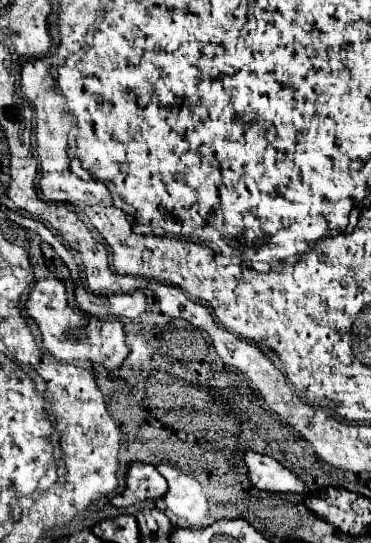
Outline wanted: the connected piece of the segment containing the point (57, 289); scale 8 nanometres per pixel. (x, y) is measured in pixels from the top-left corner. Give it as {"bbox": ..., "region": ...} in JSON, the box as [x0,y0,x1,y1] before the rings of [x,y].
{"bbox":[27,277,129,371],"region":[[[43,277],[35,283],[29,301],[27,301],[27,315],[33,317],[43,333],[43,347],[51,353],[57,361],[63,363],[93,363],[103,365],[107,371],[121,369],[125,355],[129,353],[125,343],[125,329],[121,321],[103,321],[103,319],[89,319],[87,315],[67,307],[67,287],[57,277]]]}

